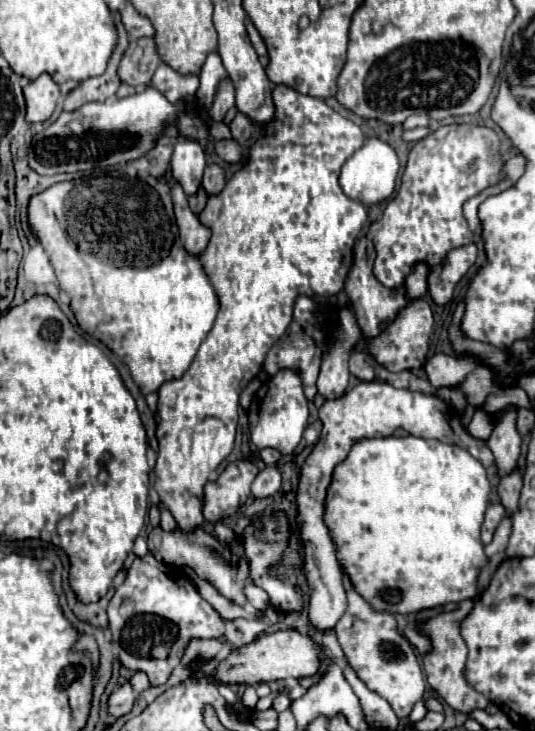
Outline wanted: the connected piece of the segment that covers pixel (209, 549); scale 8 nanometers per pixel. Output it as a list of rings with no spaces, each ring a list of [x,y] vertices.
[[[160,527],[150,532],[148,540],[148,550],[156,560],[164,560],[164,564],[172,566],[190,566],[200,578],[210,580],[218,592],[222,592],[226,598],[234,600],[236,604],[244,606],[246,596],[244,596],[244,584],[248,582],[248,562],[244,558],[236,558],[232,550],[224,544],[220,544],[216,538],[208,536],[202,528],[196,528],[194,532],[165,532]]]

